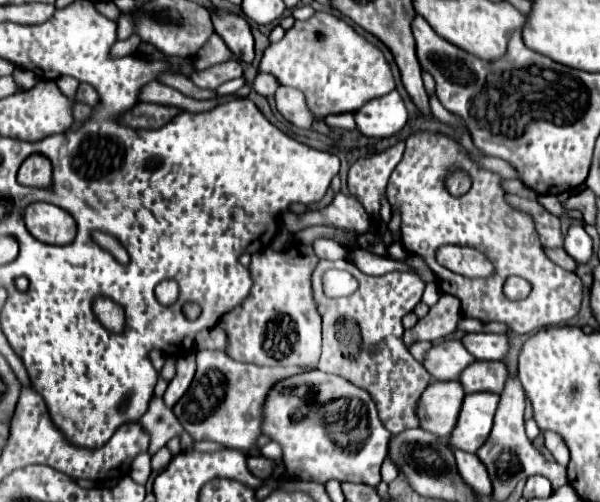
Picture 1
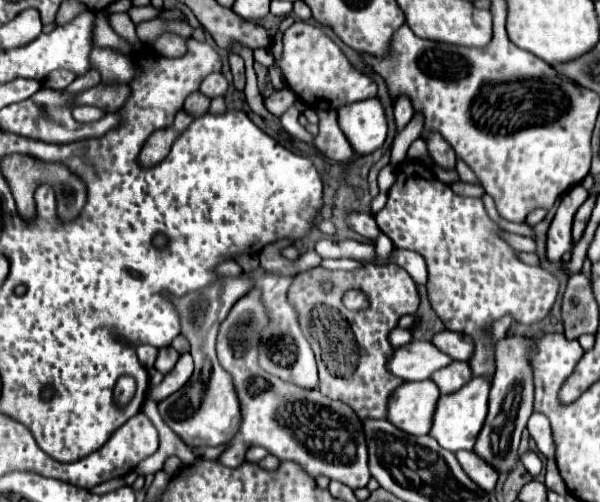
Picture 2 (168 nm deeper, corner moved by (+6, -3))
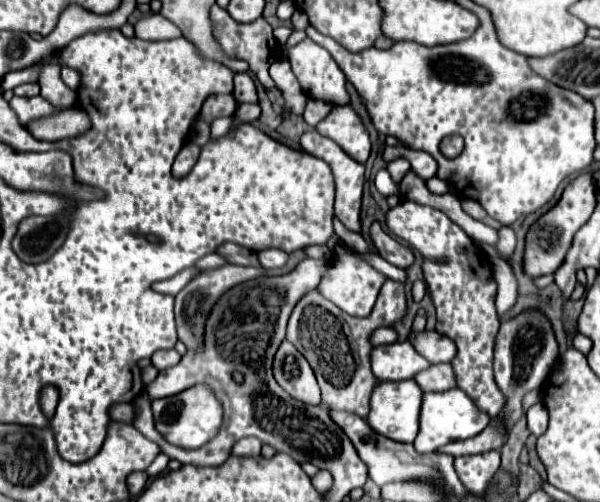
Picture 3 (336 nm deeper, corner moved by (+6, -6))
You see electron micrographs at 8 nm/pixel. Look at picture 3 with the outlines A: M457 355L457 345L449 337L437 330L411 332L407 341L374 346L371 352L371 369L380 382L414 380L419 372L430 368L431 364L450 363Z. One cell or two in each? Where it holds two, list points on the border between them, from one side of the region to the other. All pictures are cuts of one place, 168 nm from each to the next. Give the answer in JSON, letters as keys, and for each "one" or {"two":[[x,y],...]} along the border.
{"A":{"two":[[408,340],[418,351],[431,363]]}}

